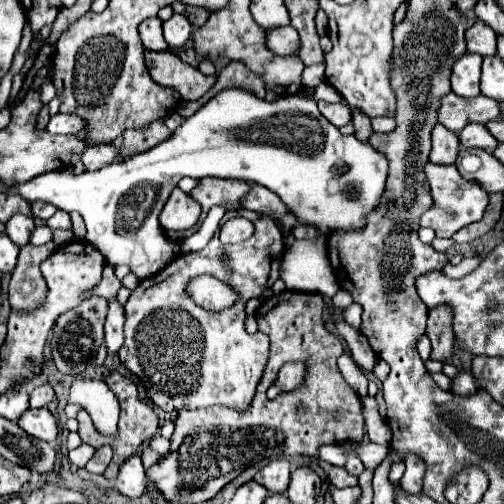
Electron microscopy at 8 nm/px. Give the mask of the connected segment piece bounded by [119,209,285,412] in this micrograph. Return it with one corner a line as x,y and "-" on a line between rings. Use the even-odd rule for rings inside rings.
245,209
228,210
221,220
221,226
233,215
243,216
253,222
255,234
251,238
247,238
241,244
223,246
219,242
220,230
218,230
203,250
177,256
159,274
141,280
139,288
129,296
129,302
125,304
125,326
123,326
125,342
119,350
119,360
129,372
133,372
141,380
147,392
147,398
157,408
163,408
167,412
179,412
181,408
197,410
197,408
209,408
209,406
227,406
237,412
245,412
255,396
257,382
263,376
263,370
269,358
269,338
259,331
255,334
245,332
243,328
243,320
247,318
245,304
251,298
259,298
279,278
279,266
281,266
281,256
285,250
285,240
275,218
-
199,274
215,274
217,278
231,282
237,290
243,290
243,298
235,306
223,310
221,314
211,314
209,310
203,310
191,304
183,288
191,278

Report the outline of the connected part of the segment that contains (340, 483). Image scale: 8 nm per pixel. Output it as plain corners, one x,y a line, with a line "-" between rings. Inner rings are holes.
321,464
321,466
327,470
329,480
331,480
331,484
333,484
333,486
337,486
337,488
345,488
345,486
359,486
357,476
351,476
347,470
343,470
343,468
335,468
335,466
329,466
329,464

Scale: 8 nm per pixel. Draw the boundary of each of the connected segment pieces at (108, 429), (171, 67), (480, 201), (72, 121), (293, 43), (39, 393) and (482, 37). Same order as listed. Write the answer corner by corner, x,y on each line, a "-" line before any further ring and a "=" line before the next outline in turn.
77,378
71,386
69,402
81,404
91,414
101,434
115,434
119,420
119,402
105,382
=
171,50
145,52
145,62
151,78
161,86
175,88
183,100
199,100
215,84
215,76
201,74
=
429,162
429,166
425,166
425,174
431,186
433,206
427,210
427,214
423,214
419,222
421,226
433,228
439,238
451,238
459,228
469,226
483,218
485,208
489,204
489,194
479,184
465,180
455,166
439,166
=
57,112
55,116
51,116
51,120
47,124
47,130
51,134
77,134
77,132
85,130
85,126
87,126
87,122
81,116
=
283,26
279,30
271,30
271,34
267,34
267,46
279,56
297,54
299,52
299,34
293,26
=
49,384
37,386
31,394
31,408
43,408
53,400
53,388
=
475,22
467,32
467,50
477,52
481,56
495,56
497,54
497,36
493,38
493,32
489,26
483,26
483,22

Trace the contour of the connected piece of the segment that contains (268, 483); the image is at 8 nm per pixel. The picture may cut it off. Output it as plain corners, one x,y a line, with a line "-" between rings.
287,460
269,462
255,474
255,480
263,484
271,494
283,494
289,486
289,462

